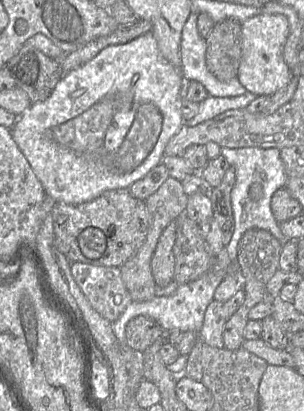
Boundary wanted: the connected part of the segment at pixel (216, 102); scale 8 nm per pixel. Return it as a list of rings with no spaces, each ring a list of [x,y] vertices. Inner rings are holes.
[[[251,92],[235,97],[208,96],[199,103],[199,112],[191,120],[185,121],[188,126],[195,126],[210,120],[228,110],[246,108],[258,96]]]

